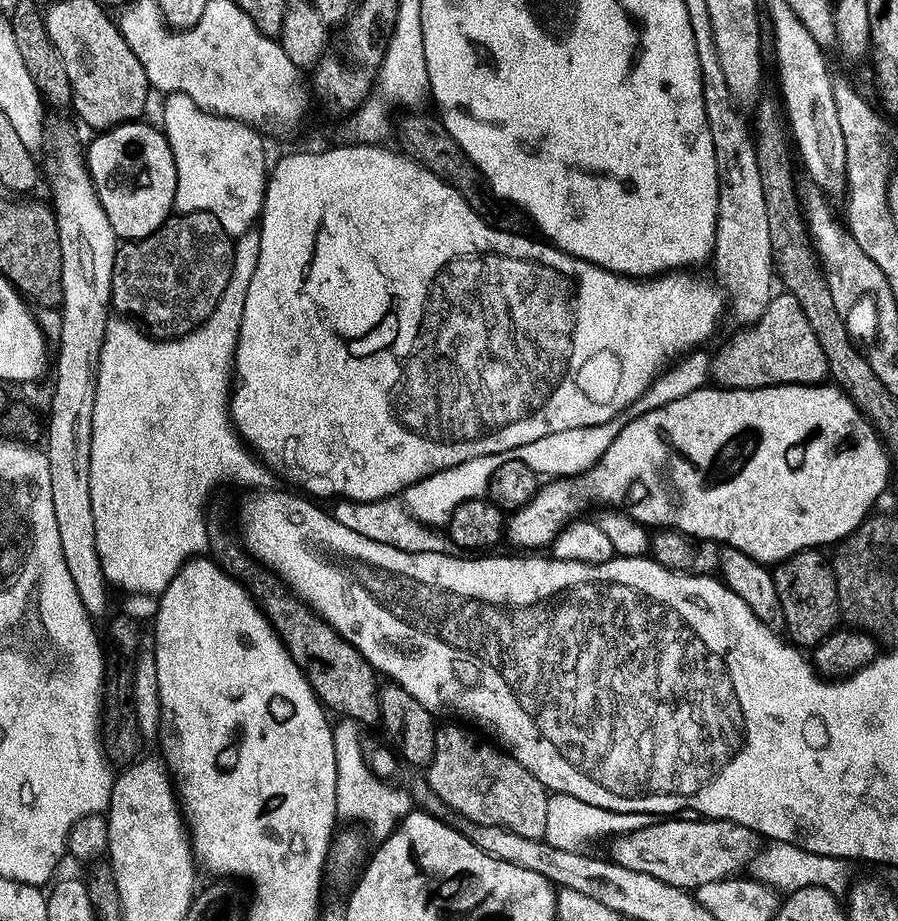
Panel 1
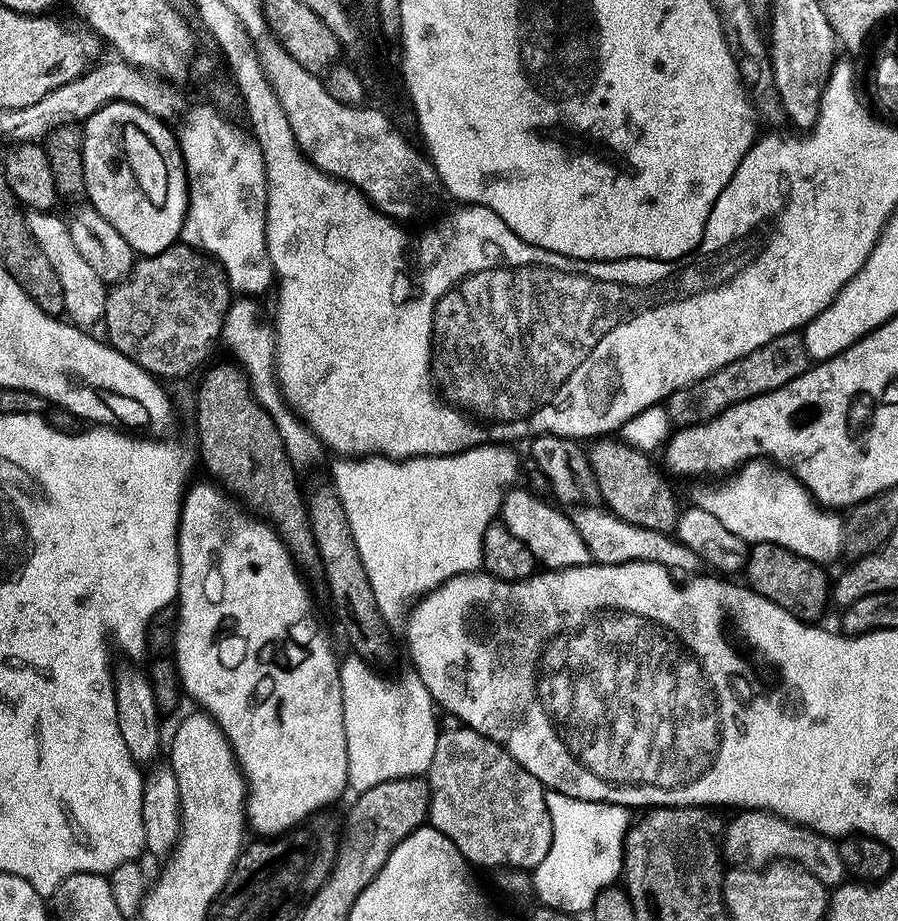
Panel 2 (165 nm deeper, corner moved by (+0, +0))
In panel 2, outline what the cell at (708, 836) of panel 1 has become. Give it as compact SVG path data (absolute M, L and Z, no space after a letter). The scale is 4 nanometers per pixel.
M744 810L732 821L727 821L722 832L722 856L729 865L745 870L759 870L777 862L791 862L805 868L814 878L826 886L839 886L845 883L846 869L840 856L837 841L831 836L823 836L796 824L774 812L763 810Z

